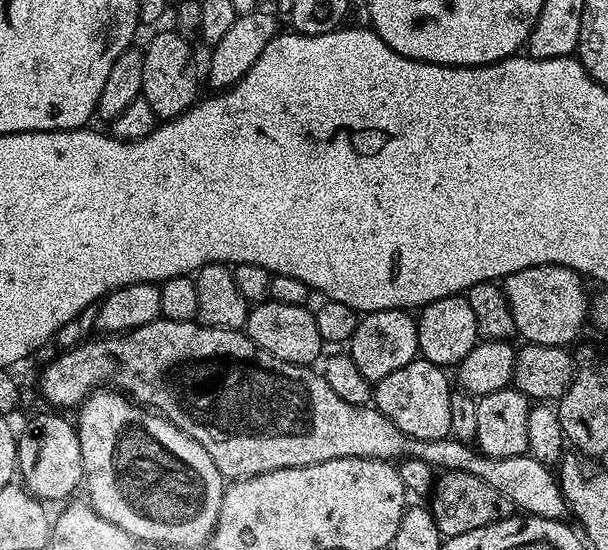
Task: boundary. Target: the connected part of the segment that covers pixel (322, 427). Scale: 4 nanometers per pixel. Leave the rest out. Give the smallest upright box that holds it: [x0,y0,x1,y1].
[39,316,568,520]

